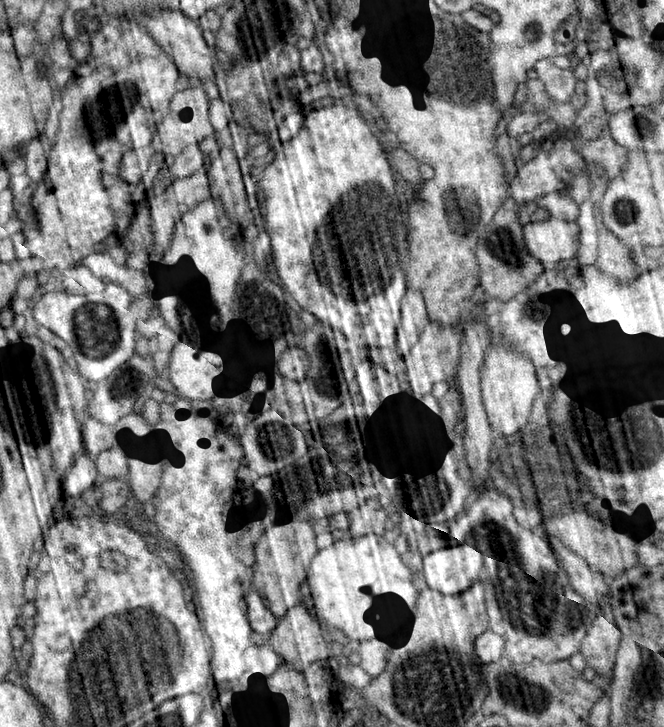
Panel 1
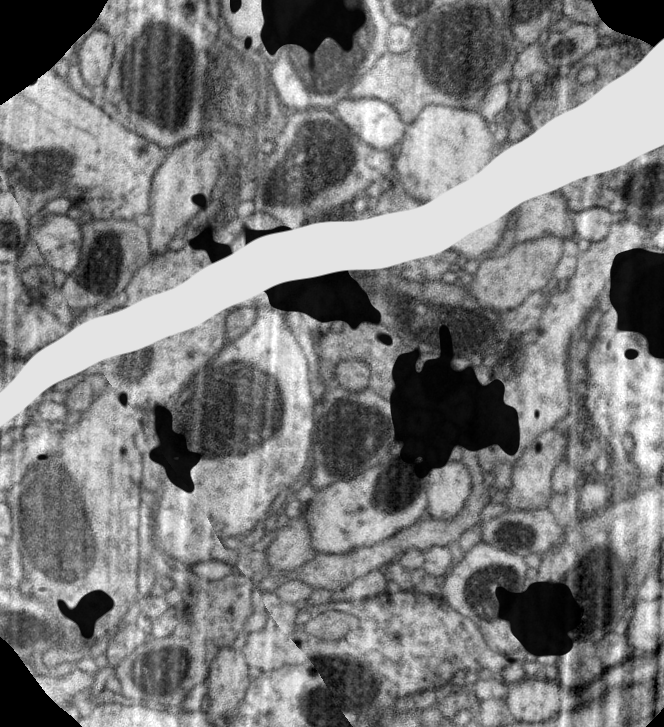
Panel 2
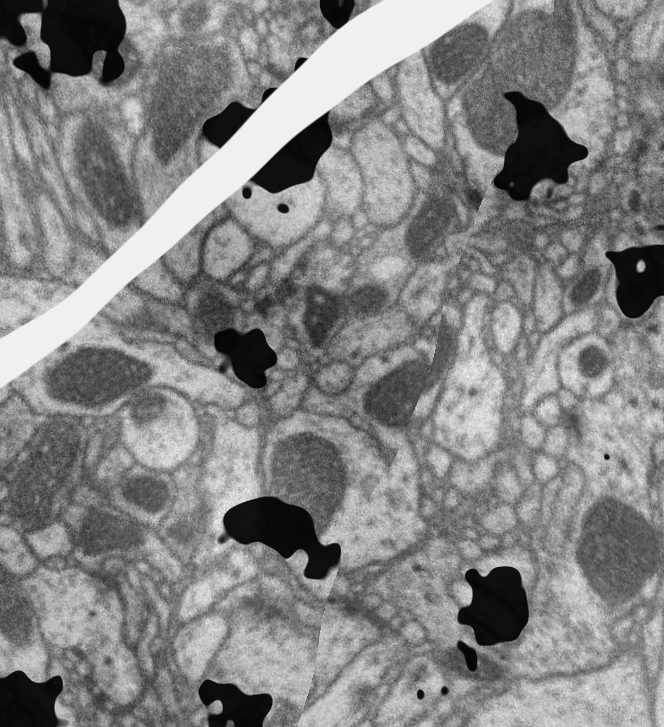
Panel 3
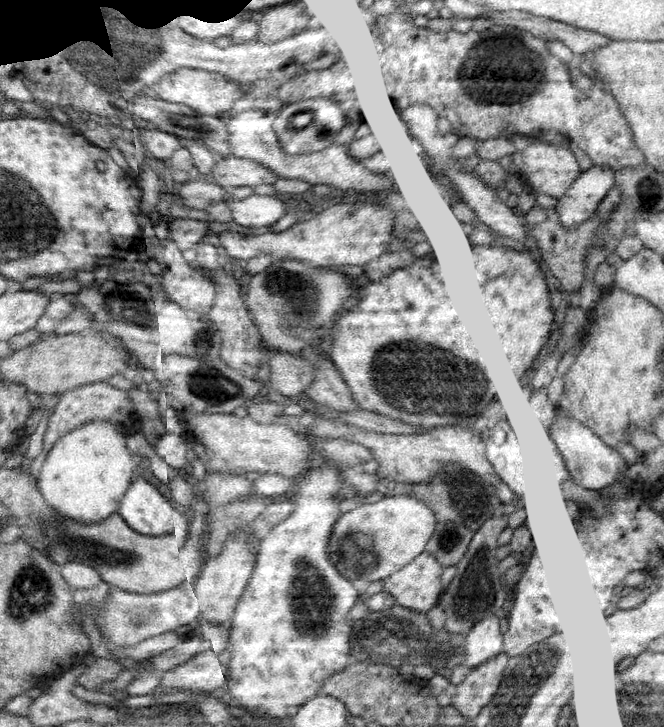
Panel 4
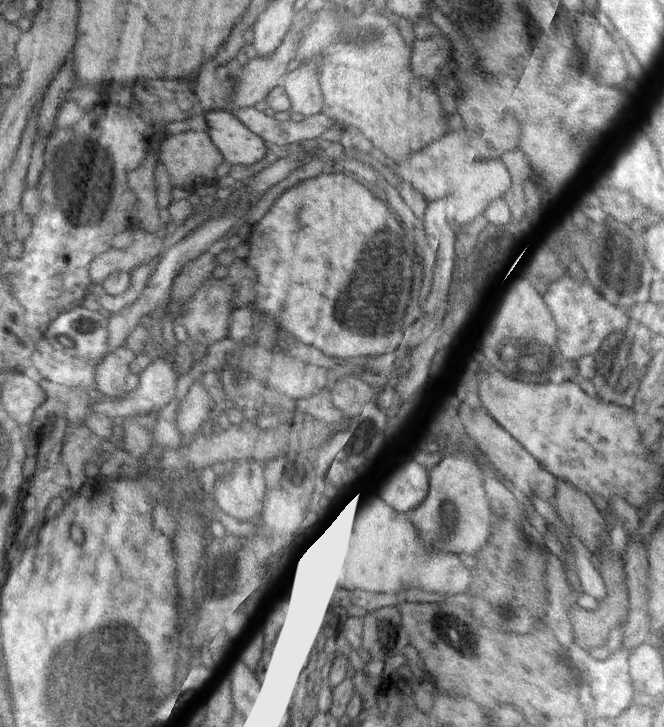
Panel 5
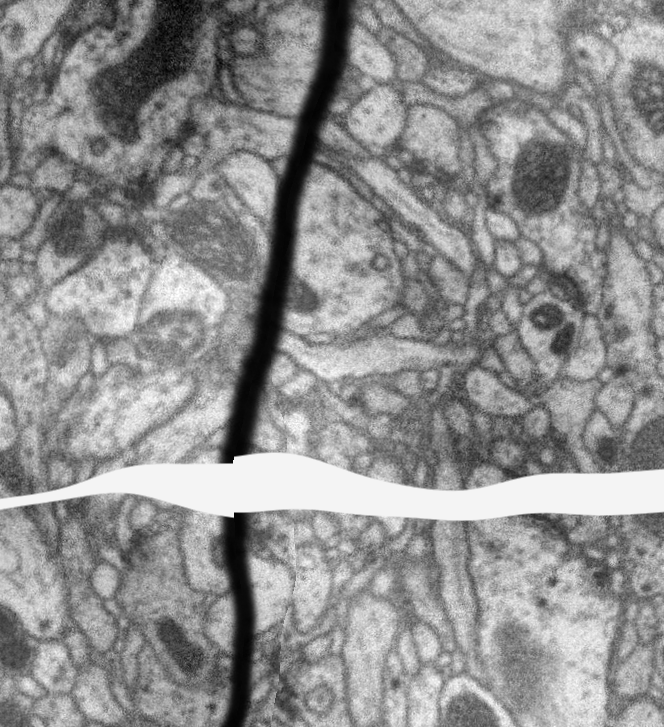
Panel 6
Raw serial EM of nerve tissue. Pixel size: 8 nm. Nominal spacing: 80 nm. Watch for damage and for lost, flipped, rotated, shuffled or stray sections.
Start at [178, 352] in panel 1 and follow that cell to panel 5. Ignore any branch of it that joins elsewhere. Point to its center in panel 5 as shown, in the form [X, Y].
[158, 386]

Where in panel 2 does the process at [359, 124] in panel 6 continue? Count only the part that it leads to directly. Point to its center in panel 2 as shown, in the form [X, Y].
[228, 677]

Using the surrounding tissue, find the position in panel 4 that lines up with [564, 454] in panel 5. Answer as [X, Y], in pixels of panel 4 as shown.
[267, 614]

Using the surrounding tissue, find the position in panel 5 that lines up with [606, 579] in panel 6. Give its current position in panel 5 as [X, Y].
[26, 555]

